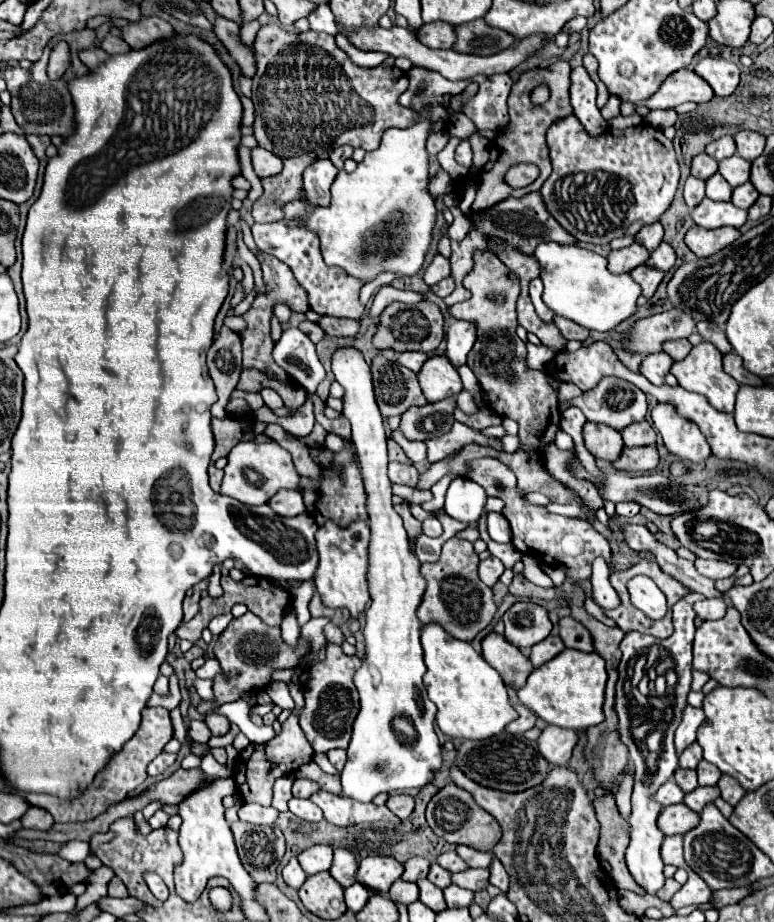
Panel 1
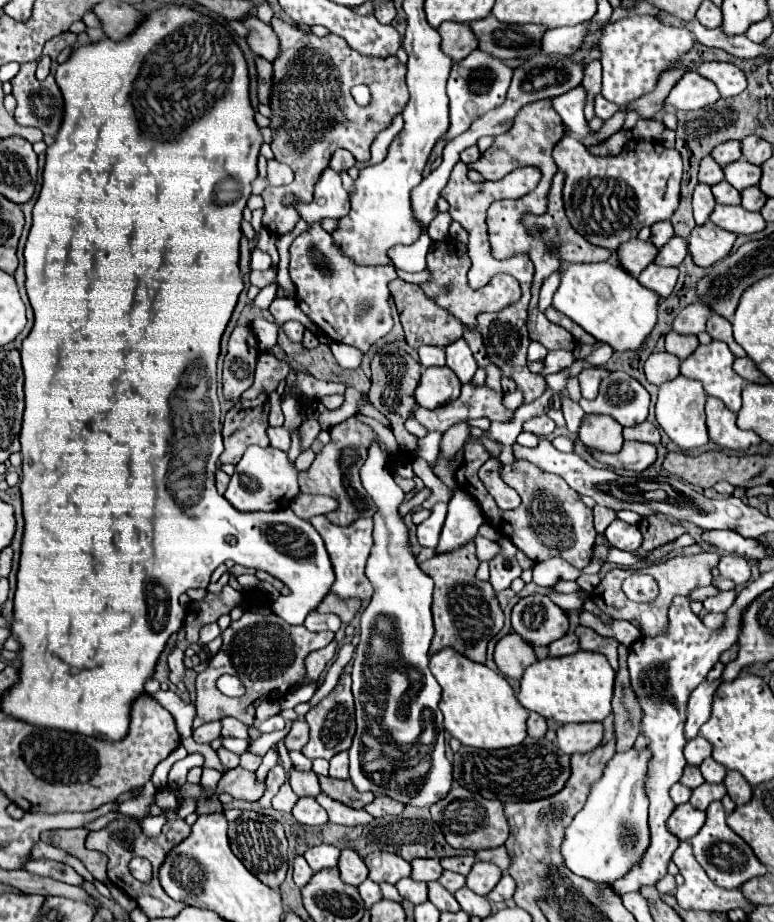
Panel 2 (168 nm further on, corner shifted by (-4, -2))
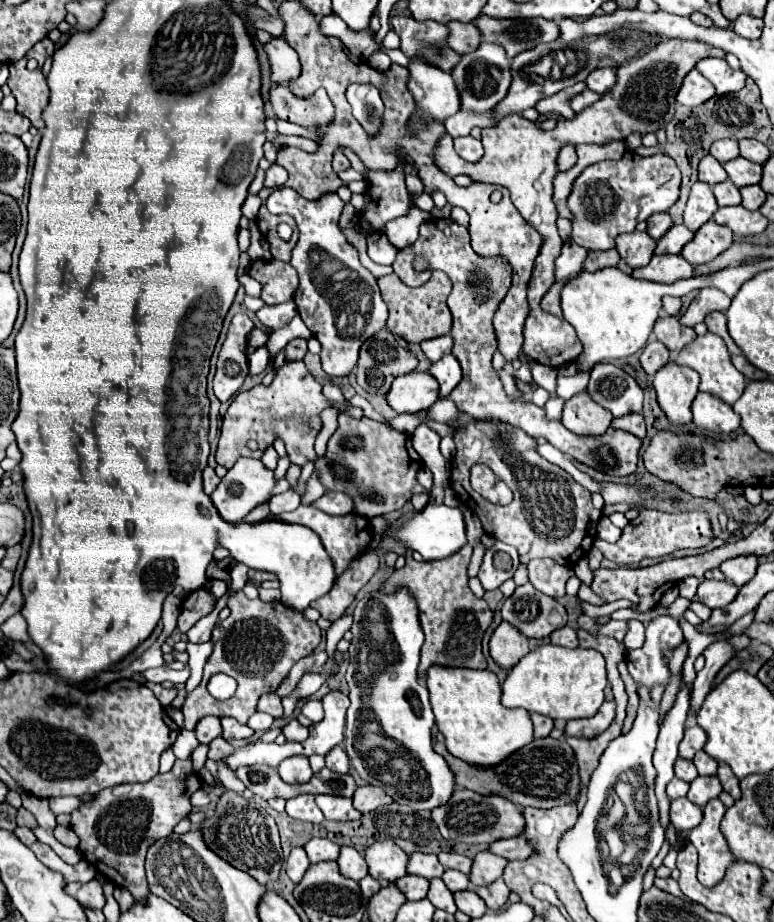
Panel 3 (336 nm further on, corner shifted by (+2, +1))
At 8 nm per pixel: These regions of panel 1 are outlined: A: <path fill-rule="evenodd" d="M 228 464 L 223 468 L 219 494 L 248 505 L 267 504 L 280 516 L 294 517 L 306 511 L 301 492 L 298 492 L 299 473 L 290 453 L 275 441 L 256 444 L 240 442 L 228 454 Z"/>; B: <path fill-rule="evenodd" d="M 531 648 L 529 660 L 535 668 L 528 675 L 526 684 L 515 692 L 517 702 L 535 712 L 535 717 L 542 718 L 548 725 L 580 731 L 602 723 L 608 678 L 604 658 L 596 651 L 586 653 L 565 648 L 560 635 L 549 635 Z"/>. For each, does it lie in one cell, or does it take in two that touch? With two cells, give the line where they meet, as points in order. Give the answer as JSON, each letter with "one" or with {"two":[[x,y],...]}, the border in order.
{"A":{"two":[[296,489],[283,488],[278,490],[267,503]]},"B":{"two":[[565,648],[552,659],[535,668]]}}

